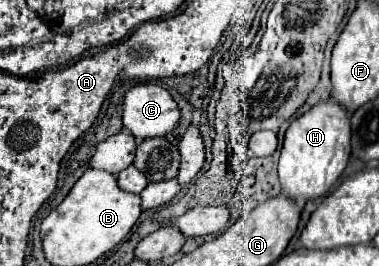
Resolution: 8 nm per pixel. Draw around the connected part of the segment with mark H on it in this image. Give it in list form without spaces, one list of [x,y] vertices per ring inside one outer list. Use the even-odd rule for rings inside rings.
[[[332,97],[320,101],[306,113],[298,115],[284,137],[278,161],[278,175],[282,193],[292,199],[310,201],[324,195],[342,175],[350,157],[350,115]]]

